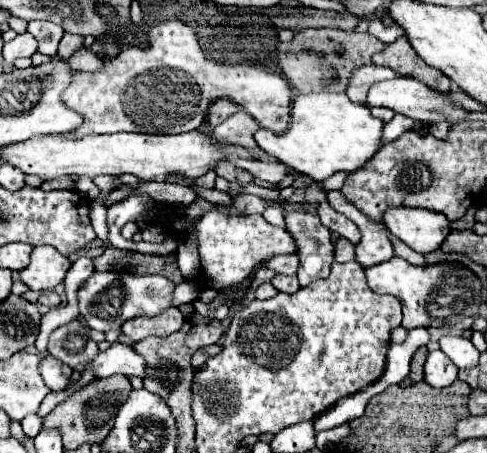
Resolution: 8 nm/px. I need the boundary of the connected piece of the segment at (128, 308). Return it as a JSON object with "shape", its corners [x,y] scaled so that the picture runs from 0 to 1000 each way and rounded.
{"shape":[[[195,600],[162,640],[162,689],[175,698],[183,724],[203,733],[244,728],[261,706],[281,698],[326,698],[355,675],[359,627],[326,605],[265,605],[265,600]]]}

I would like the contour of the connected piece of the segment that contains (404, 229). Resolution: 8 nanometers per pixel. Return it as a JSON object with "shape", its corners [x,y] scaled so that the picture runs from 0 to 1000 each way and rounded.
{"shape":[[[799,455],[786,472],[786,490],[807,521],[864,561],[901,547],[922,517],[922,486],[889,464]]]}

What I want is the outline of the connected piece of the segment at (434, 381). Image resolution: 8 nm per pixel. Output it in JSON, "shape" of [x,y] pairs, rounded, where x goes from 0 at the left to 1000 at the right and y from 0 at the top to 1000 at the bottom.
{"shape":[[[881,777],[873,799],[873,843],[881,843],[889,857],[914,857],[926,843],[938,839],[943,812],[906,777]]]}

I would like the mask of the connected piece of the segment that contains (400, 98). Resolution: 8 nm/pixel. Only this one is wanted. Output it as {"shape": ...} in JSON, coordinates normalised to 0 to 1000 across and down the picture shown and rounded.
{"shape":[[[811,172],[811,177],[786,177],[786,181],[770,181],[758,190],[754,199],[754,230],[758,234],[786,234],[786,238],[803,238],[815,252],[832,252],[856,269],[869,274],[897,274],[897,269],[947,269],[955,260],[951,238],[930,234],[914,212],[906,212],[897,199],[885,199],[881,190],[864,185],[852,172]]]}

